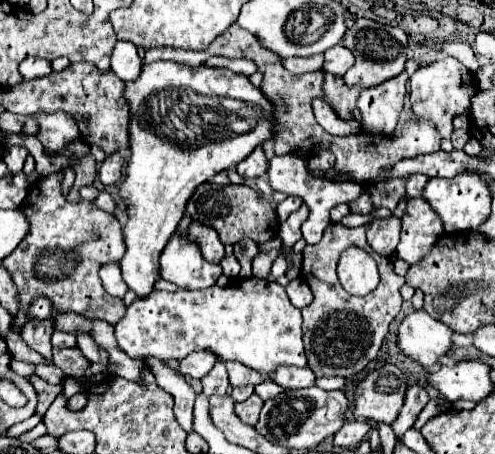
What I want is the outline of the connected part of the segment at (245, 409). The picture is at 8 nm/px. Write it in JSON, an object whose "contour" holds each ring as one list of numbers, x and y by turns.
{"contour":[[252,394,248,400,236,404,236,414,238,414,238,418,240,418,242,422,254,426,254,424,258,422,258,414,260,414,260,410,262,410,262,404,264,404,264,402,260,400,260,396,258,396,258,394]]}

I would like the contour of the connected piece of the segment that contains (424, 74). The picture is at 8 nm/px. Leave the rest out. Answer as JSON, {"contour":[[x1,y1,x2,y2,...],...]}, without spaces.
{"contour":[[444,56,426,68,418,68,410,78,410,100,414,116,434,122,446,140,450,140,452,134,452,118,456,114,470,112,470,96,474,96,474,92,478,92,476,82,466,82,466,68,462,68,462,64,450,56]]}

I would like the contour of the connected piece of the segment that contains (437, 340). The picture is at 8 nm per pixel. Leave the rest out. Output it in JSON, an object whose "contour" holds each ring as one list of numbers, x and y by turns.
{"contour":[[424,308,408,314,396,330,396,346,408,358,416,360,428,370,438,368,438,356,446,354,452,346,452,330,434,320]]}

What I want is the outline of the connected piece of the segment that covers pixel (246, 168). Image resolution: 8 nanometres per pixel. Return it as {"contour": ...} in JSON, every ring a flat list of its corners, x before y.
{"contour":[[262,146,254,148,254,152,252,152,246,160,242,160,242,164,236,166,236,172,238,172,240,176,244,176,244,178,262,176,262,174,266,174,266,170,268,170,268,160,266,160,266,156,264,156]]}

